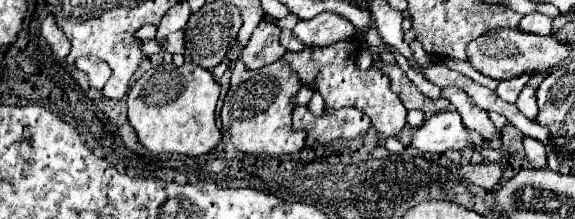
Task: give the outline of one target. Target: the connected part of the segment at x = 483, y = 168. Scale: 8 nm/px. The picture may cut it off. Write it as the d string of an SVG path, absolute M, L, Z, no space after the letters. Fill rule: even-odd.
M477 163L477 165L461 167L461 175L469 183L485 187L485 189L493 189L501 181L503 171L505 171L505 167L499 163Z

